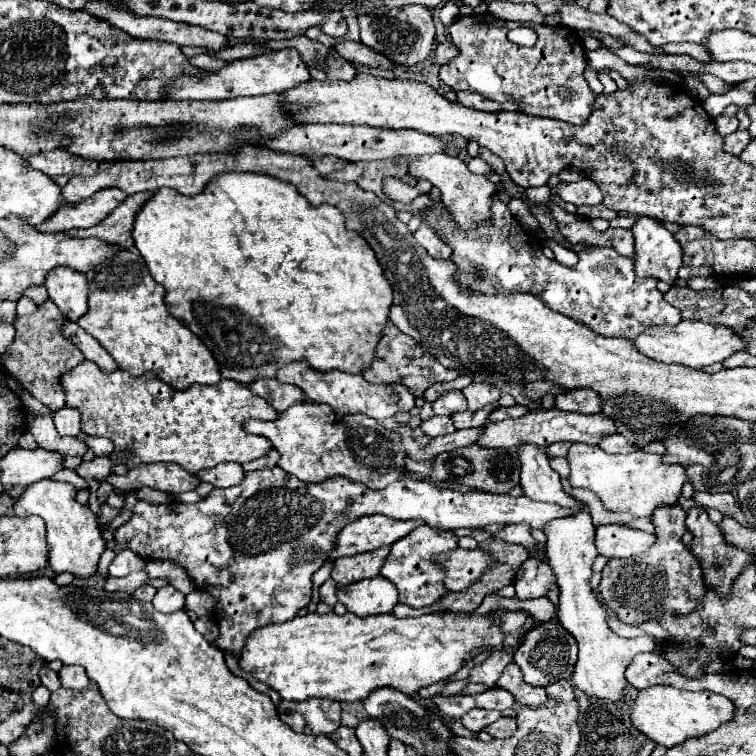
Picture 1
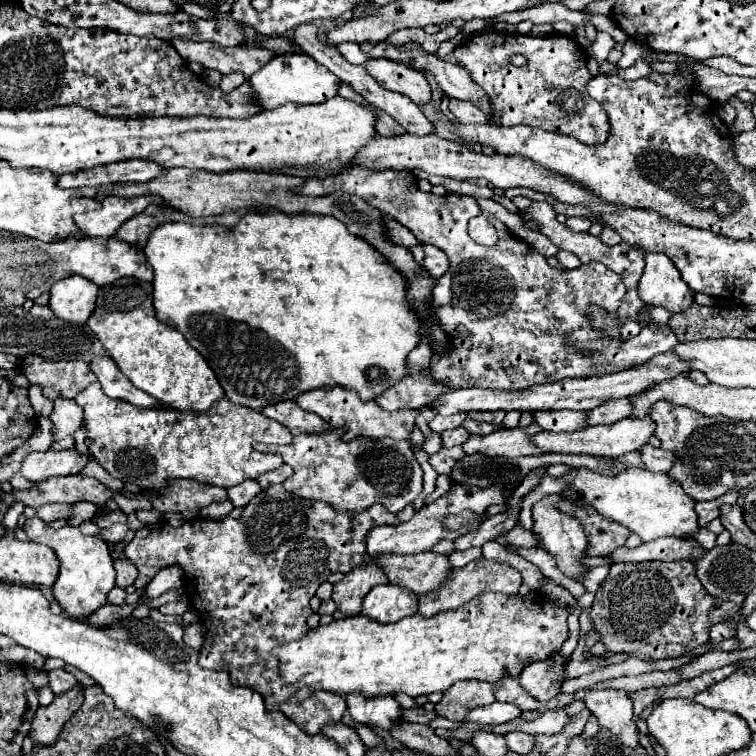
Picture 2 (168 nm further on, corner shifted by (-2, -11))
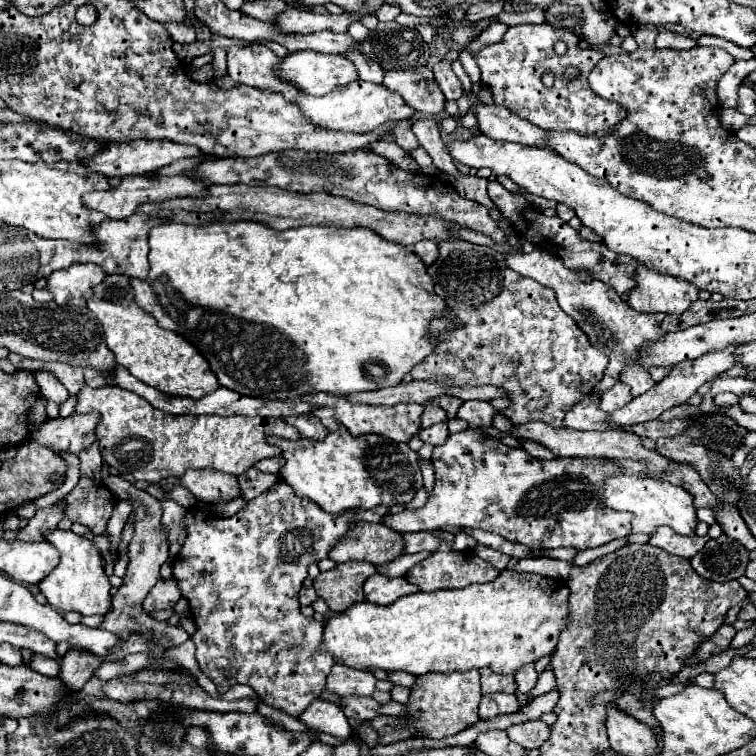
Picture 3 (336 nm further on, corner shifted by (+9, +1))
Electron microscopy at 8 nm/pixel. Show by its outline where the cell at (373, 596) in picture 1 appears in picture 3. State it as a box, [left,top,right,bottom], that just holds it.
[364,574,420,604]

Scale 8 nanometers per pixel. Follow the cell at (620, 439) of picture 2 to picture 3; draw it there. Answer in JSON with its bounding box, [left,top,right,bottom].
[610,344,740,426]

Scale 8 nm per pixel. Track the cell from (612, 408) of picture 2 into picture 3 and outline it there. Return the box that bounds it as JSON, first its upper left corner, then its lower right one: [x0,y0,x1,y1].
[600,382,632,412]

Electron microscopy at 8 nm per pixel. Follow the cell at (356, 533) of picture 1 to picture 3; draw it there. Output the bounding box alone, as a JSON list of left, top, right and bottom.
[384,430,630,550]

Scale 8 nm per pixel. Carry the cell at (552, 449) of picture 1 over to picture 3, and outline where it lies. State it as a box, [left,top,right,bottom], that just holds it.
[402,532,438,554]

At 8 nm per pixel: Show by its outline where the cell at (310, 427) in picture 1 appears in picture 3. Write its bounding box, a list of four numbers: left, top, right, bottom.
[268,426,424,514]

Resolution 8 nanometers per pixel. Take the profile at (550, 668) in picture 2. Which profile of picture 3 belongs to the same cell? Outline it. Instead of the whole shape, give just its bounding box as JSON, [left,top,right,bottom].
[514,664,538,694]

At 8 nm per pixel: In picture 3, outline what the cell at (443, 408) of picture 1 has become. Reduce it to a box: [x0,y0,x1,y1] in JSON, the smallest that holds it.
[422,406,448,428]

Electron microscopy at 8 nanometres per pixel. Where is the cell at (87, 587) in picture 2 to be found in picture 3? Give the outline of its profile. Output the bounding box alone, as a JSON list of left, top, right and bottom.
[38,528,112,616]

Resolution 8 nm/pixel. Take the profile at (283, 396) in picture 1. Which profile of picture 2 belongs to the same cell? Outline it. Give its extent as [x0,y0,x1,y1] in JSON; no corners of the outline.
[263,400,329,436]

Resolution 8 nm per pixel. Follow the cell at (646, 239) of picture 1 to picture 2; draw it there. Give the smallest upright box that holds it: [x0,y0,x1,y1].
[639,252,693,312]

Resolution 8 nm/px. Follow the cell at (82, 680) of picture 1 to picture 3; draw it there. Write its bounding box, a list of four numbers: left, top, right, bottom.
[30,654,60,678]

